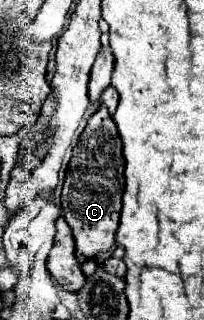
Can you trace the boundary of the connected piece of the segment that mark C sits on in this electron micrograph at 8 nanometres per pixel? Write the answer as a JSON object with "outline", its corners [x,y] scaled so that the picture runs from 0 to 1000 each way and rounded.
{"outline":[[[485,328],[485,341],[436,366],[426,397],[358,466],[348,503],[319,528],[319,572],[299,597],[309,678],[358,722],[387,822],[466,803],[495,784],[534,784],[564,759],[593,666],[593,616],[613,584],[603,528],[613,497],[574,391],[534,359],[525,334]]]}

